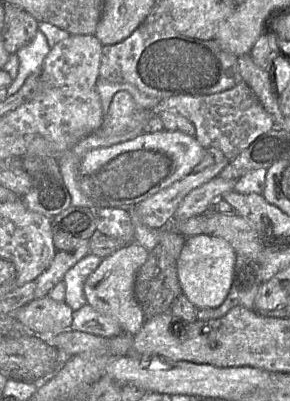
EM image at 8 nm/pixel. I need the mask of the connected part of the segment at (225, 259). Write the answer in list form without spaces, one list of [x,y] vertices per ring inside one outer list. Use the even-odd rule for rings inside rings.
[[[212,234],[188,237],[177,259],[177,273],[182,293],[198,308],[214,308],[226,299],[234,276],[236,253],[223,238]]]

